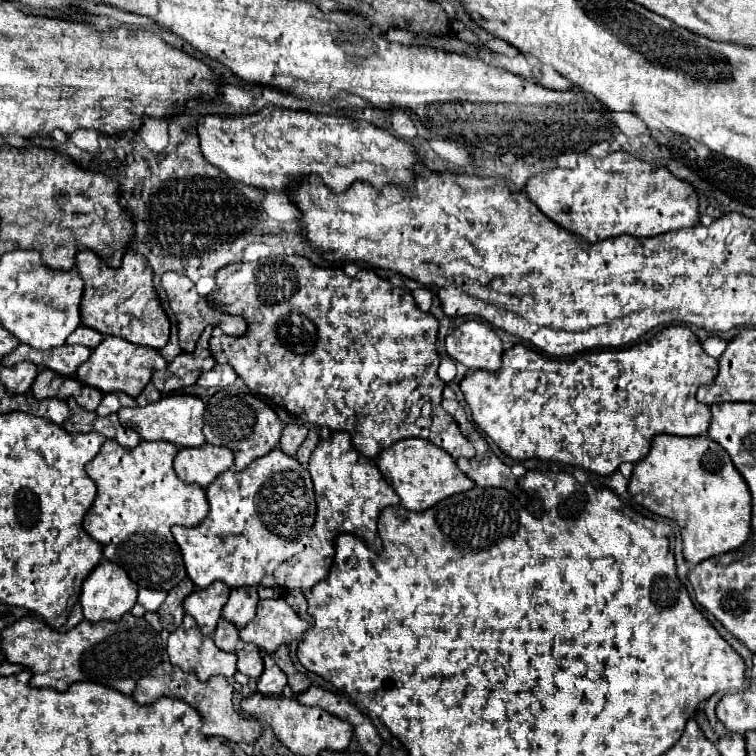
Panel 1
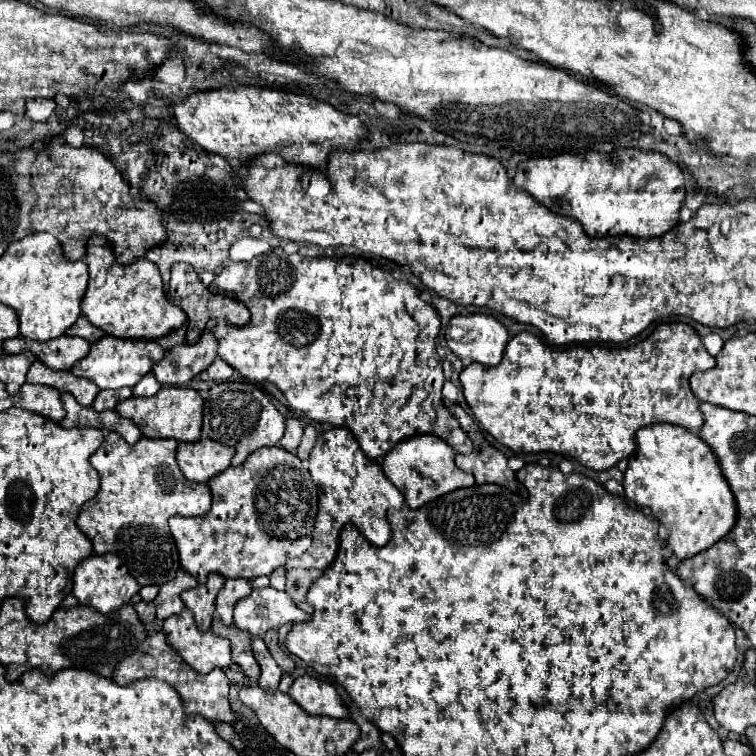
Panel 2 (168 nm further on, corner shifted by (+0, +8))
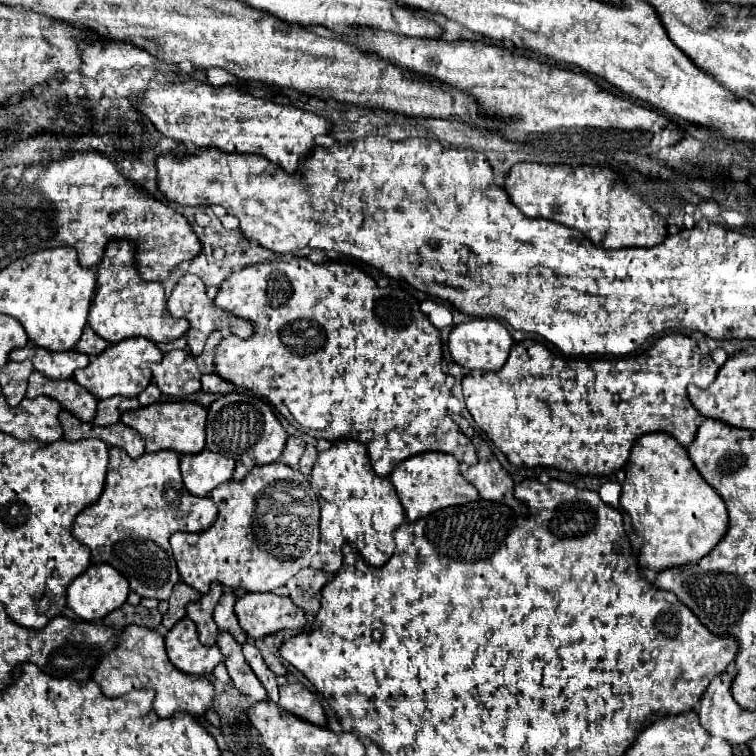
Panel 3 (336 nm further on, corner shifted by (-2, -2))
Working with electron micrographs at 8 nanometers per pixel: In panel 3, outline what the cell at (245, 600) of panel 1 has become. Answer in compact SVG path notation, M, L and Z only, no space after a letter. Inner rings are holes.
M226 589L220 603L216 605L216 611L214 611L214 621L220 629L228 631L238 643L244 643L246 641L246 635L238 623L238 617L234 615L234 603L236 603L236 595L234 591Z

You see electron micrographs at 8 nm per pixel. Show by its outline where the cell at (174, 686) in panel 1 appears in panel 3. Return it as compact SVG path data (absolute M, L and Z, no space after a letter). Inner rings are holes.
M130 625L122 631L122 643L118 645L118 651L112 651L98 665L92 679L102 687L104 695L120 697L120 695L126 695L132 689L132 683L140 675L148 677L150 687L156 691L154 711L160 717L172 717L176 711L184 711L184 713L192 715L194 719L198 719L212 709L212 701L214 701L214 695L216 695L212 681L204 675L186 675L186 673L178 671L166 655L162 635L158 635L156 631L152 631L148 627Z

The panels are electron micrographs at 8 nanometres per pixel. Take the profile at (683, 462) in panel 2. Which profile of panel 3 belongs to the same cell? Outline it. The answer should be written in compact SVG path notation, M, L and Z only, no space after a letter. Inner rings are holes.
M648 433L642 435L630 453L630 459L624 467L626 481L622 485L620 495L620 509L626 513L634 525L636 535L644 539L644 547L640 549L638 563L642 567L654 571L666 571L672 567L682 567L686 563L696 563L706 557L726 535L728 531L728 511L722 497L710 487L704 477L698 473L694 463L688 457L688 451L670 435L666 433Z

